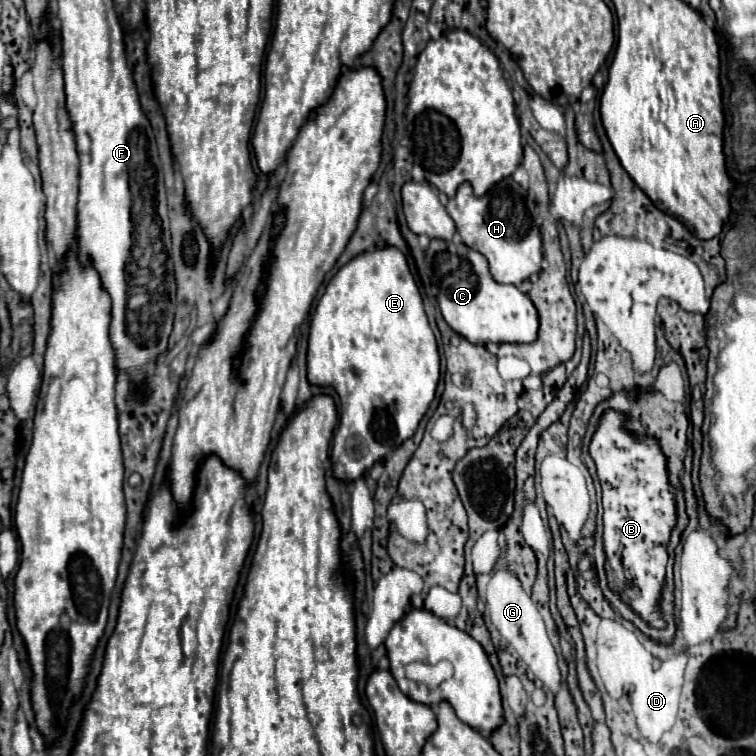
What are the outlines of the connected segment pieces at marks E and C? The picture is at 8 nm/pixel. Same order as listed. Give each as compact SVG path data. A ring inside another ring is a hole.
M396 248L372 250L356 256L326 286L310 322L308 340L308 382L334 388L340 398L340 426L332 444L332 476L354 482L366 476L378 460L390 460L392 452L414 436L430 402L434 400L440 378L440 356L434 332L428 324L422 296L410 274L404 254ZM352 368L360 368L360 378Z
M432 240L426 250L426 264L438 282L438 304L444 320L452 330L470 342L534 342L538 334L538 314L532 300L512 284L498 284L490 272L486 258L468 248L446 240Z

